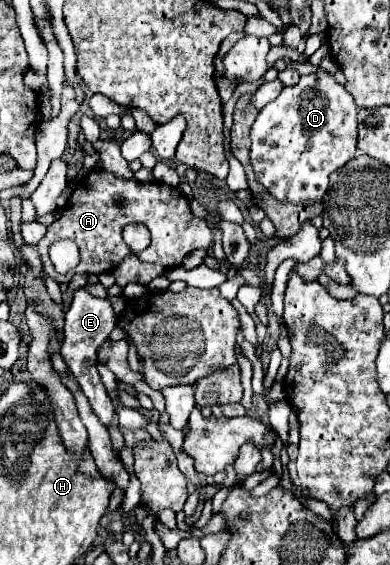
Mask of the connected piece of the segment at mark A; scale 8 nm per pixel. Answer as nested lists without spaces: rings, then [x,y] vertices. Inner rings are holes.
[[[91,170],[77,182],[59,220],[53,222],[47,234],[39,240],[39,254],[43,260],[45,272],[59,284],[61,282],[69,284],[73,274],[77,272],[103,274],[103,272],[115,270],[119,262],[123,262],[123,258],[131,254],[129,246],[123,242],[123,236],[121,236],[127,224],[143,224],[151,232],[151,244],[143,252],[139,252],[137,258],[141,262],[161,264],[167,270],[181,266],[183,258],[191,254],[193,250],[197,248],[207,250],[213,244],[213,232],[209,230],[203,218],[199,218],[199,222],[193,220],[189,202],[177,188],[167,186],[163,182],[141,184],[141,182],[135,182],[133,178],[131,180],[117,178],[105,170]],[[115,196],[119,196],[121,202],[115,202]],[[57,240],[73,240],[79,246],[81,262],[73,272],[67,272],[67,274],[55,272],[49,258],[49,246]]]

